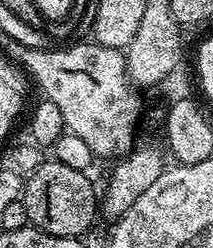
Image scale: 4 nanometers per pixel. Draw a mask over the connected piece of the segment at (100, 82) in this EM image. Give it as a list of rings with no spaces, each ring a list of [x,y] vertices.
[[[94,41],[79,42],[76,46],[67,46],[64,50],[56,50],[55,48],[46,49],[47,56],[47,70],[35,70],[35,73],[29,76],[30,81],[39,85],[39,90],[43,93],[42,97],[48,102],[57,104],[57,109],[61,111],[63,117],[63,125],[70,133],[81,136],[81,140],[85,140],[85,144],[89,144],[89,148],[94,152],[96,159],[109,158],[113,156],[114,159],[120,159],[131,153],[133,147],[136,145],[135,129],[139,126],[139,117],[143,114],[143,102],[139,99],[140,91],[137,89],[135,83],[131,81],[127,74],[126,57],[124,51],[114,50],[113,48],[105,48],[104,46],[96,44]]]

